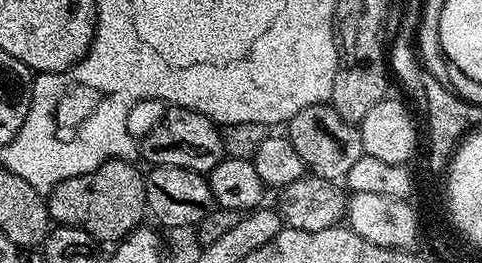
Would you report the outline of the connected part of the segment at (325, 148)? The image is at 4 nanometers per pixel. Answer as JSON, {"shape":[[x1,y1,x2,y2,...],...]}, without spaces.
{"shape":[[330,103,314,104,297,114,293,114,293,118,287,121,285,125,285,135,288,140,293,142,293,150,297,150,297,154,301,154,304,169,317,178,325,178,336,182,342,181,349,174,353,162,357,162,357,158,365,155,358,127,345,118,341,118,341,114,337,114,337,110,332,108]]}

